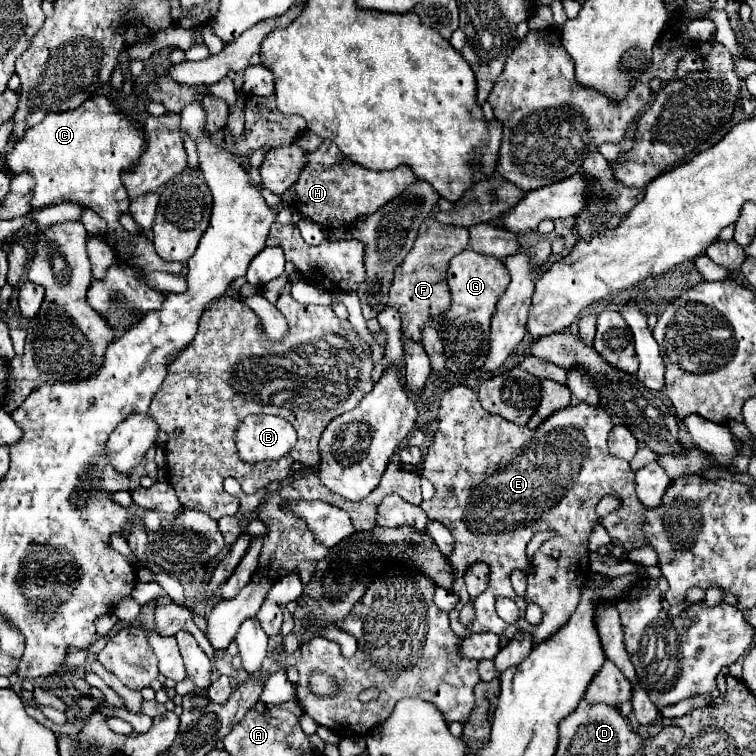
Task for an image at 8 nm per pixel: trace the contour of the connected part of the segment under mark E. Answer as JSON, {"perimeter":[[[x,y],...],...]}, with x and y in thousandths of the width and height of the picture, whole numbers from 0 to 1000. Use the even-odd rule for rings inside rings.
{"perimeter":[[[603,509],[587,517],[582,541],[579,541],[579,570],[574,575],[574,586],[566,591],[558,612],[558,631],[563,631],[574,642],[574,657],[569,663],[561,663],[556,671],[569,687],[582,689],[595,700],[601,708],[601,731],[593,737],[603,755],[603,769],[598,774],[601,782],[611,787],[608,798],[595,808],[595,824],[603,840],[619,843],[622,837],[632,835],[651,835],[656,840],[667,840],[677,845],[685,835],[698,835],[706,845],[706,851],[714,851],[725,845],[730,837],[735,837],[762,808],[767,795],[767,779],[772,776],[772,755],[778,755],[778,713],[786,700],[786,694],[799,694],[810,714],[823,718],[825,726],[832,730],[837,726],[849,726],[857,721],[852,716],[852,705],[847,705],[847,694],[852,694],[852,668],[841,657],[839,649],[839,626],[831,615],[831,610],[817,607],[807,602],[802,581],[810,570],[812,560],[810,552],[794,538],[794,536],[759,536],[749,538],[743,544],[735,544],[730,552],[725,552],[712,567],[701,570],[698,565],[680,562],[659,549],[648,549],[638,541],[635,528],[630,517],[614,509]],[[799,655],[817,655],[823,660],[823,671],[802,684],[788,681],[788,668]],[[712,702],[733,702],[733,708],[714,721],[714,726],[698,737],[696,721]],[[730,729],[741,729],[738,739],[730,739]],[[627,745],[643,745],[648,753],[648,771],[640,784],[632,790],[622,790],[616,784],[616,774],[611,766],[611,750],[622,750]],[[680,753],[701,753],[701,769],[696,776],[696,790],[688,790],[680,784],[675,774],[675,761]],[[659,787],[675,790],[688,803],[688,819],[683,824],[667,824],[656,811],[656,792]],[[622,795],[630,811],[630,821],[624,829],[614,829],[606,819],[614,798]],[[698,798],[712,798],[720,808],[720,819],[714,827],[701,827],[693,819],[693,806]]]}

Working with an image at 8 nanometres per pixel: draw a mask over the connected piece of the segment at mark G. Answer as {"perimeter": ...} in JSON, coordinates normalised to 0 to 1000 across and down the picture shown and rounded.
{"perimeter":[[[616,329],[595,345],[593,356],[593,382],[595,382],[595,409],[587,414],[587,472],[590,488],[601,496],[619,496],[627,488],[638,488],[646,472],[646,438],[648,422],[656,411],[656,401],[675,374],[669,351],[656,340],[643,340]]]}

